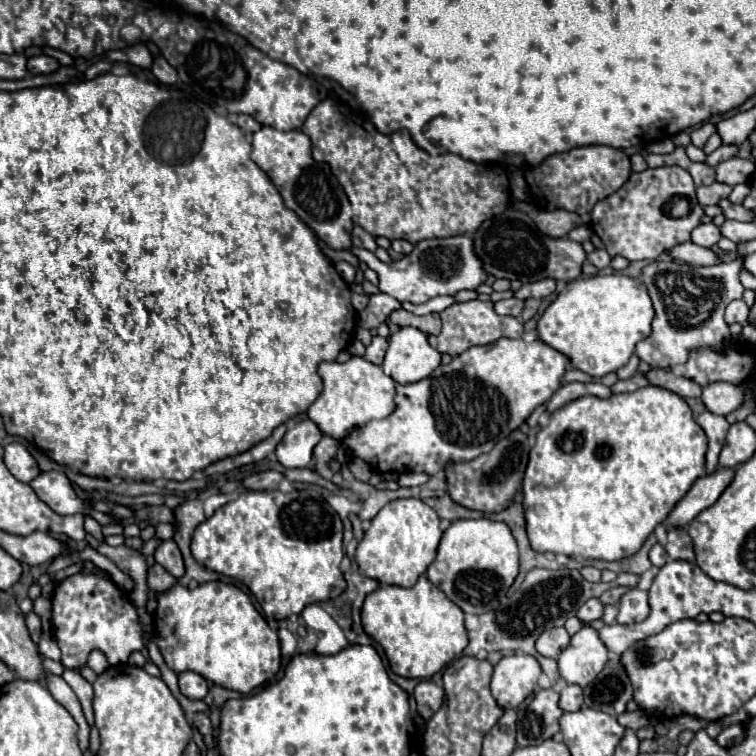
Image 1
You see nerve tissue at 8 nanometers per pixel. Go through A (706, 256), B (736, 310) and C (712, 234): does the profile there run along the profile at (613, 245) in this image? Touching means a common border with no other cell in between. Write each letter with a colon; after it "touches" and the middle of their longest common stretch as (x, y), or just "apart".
A: touches (678, 244)
B: apart
C: touches (691, 230)

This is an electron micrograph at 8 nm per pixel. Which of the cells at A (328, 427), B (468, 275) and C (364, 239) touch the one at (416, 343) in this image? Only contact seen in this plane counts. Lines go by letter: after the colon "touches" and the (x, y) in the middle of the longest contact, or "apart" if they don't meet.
A: touches (388, 375)
B: apart
C: apart

